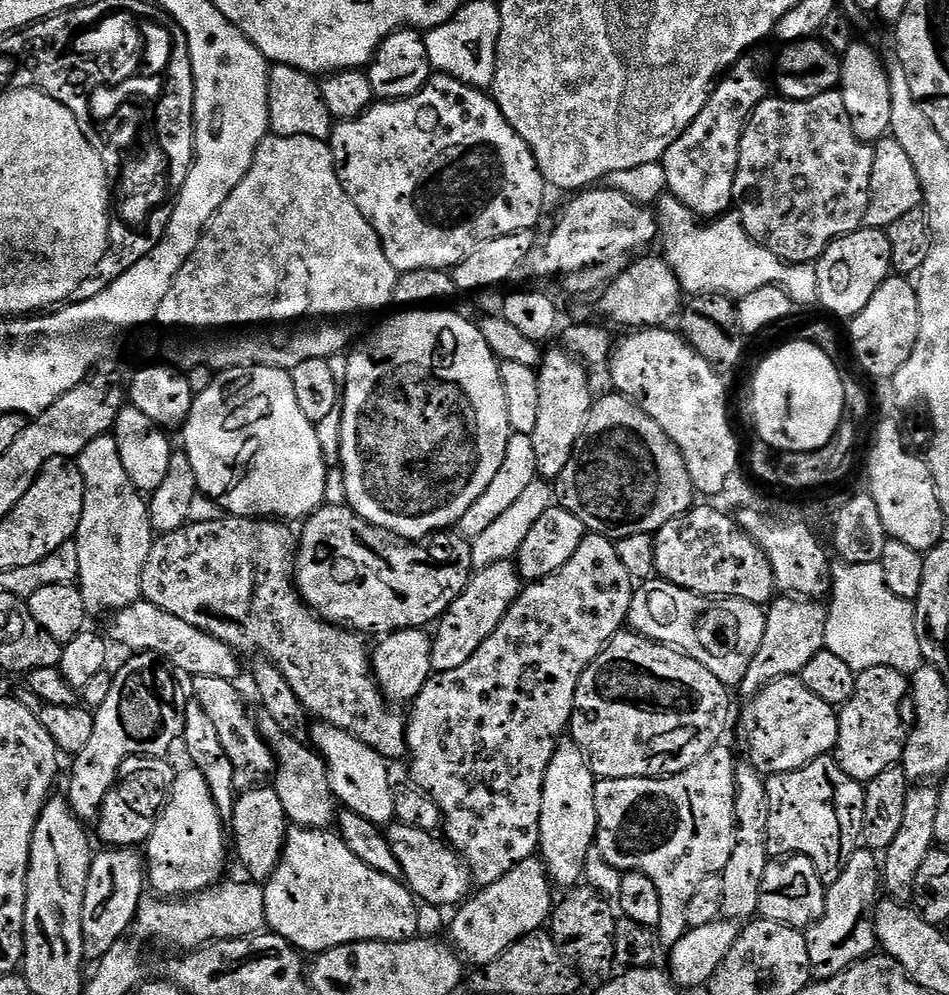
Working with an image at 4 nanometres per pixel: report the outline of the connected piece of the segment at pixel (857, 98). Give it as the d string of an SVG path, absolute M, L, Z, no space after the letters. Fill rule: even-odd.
M857 42L842 53L838 90L846 102L846 114L850 114L850 126L860 140L875 145L890 132L890 78L885 57L880 57L868 44Z

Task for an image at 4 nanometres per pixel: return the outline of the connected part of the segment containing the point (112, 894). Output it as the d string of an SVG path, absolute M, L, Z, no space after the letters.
M108 846L100 851L92 858L86 902L82 906L84 958L88 962L99 962L112 946L123 941L123 935L126 936L135 923L137 907L146 890L146 860L141 853L139 856L136 848Z

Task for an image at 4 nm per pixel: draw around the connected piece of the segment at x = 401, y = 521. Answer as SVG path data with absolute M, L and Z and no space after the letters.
M404 310L399 313L401 316L390 317L369 340L362 341L360 345L357 343L351 349L349 374L342 387L342 434L338 464L345 474L347 505L366 522L393 532L401 540L420 542L437 532L459 525L462 514L466 514L466 510L470 510L470 506L482 498L482 490L494 482L494 474L498 474L498 466L502 466L502 458L506 458L508 440L514 435L510 426L510 414L506 414L506 394L502 390L496 355L490 346L486 346L486 338L482 338L475 323L471 324L466 317L455 316L448 311L452 310Z

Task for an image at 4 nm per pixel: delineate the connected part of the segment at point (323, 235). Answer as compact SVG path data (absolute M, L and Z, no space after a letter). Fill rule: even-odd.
M269 134L258 146L256 157L246 178L242 178L242 182L238 182L238 186L234 186L230 198L226 198L226 202L222 202L222 206L214 214L214 218L204 228L198 246L194 246L194 254L190 254L186 266L182 266L182 270L178 270L170 290L166 293L166 298L162 298L162 306L158 306L155 323L161 324L168 331L166 352L168 350L172 355L171 363L181 369L210 366L214 370L223 370L249 364L265 364L291 370L294 366L298 366L298 362L306 362L306 358L327 360L329 356L343 353L353 343L352 335L363 326L364 319L374 315L375 312L382 311L387 304L393 303L392 295L397 275L396 268L390 266L390 258L386 258L386 254L382 250L382 242L378 238L374 226L370 226L370 222L366 222L362 210L358 210L358 206L354 206L354 202L346 194L340 181L340 173L336 171L336 160L332 157L331 147L323 140L305 136Z

